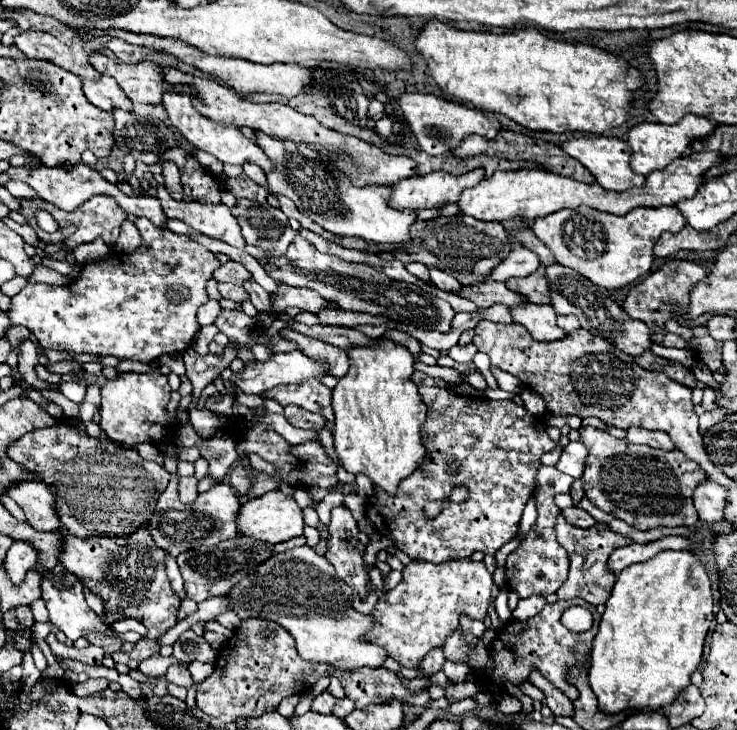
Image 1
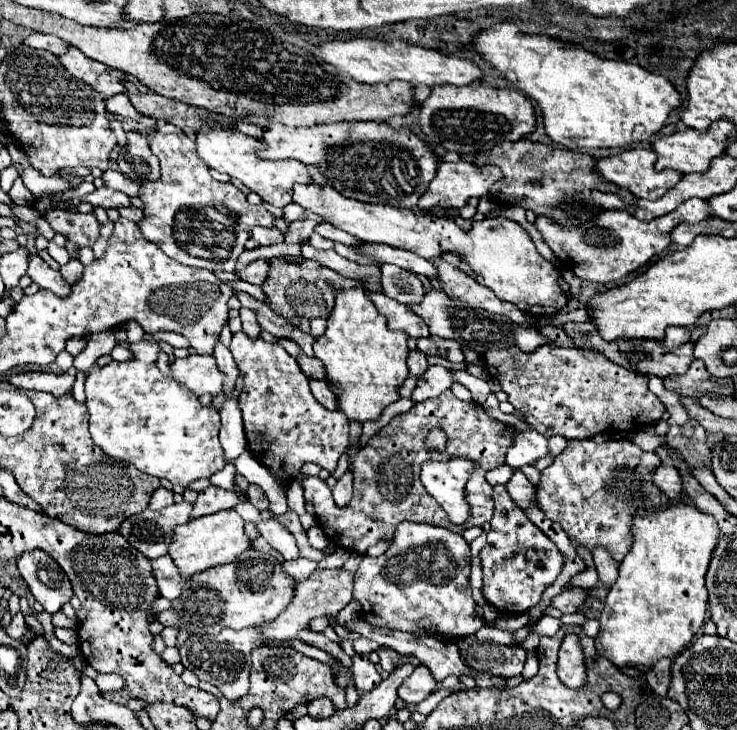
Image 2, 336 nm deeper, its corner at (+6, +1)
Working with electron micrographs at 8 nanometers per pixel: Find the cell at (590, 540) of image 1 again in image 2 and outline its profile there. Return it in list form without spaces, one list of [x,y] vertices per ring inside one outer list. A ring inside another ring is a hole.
[[[516,469],[512,473],[512,479],[506,483],[506,491],[510,493],[512,501],[520,507],[520,509],[526,509],[534,499],[536,499],[536,493],[534,493],[534,485],[524,477],[524,473],[520,469]]]

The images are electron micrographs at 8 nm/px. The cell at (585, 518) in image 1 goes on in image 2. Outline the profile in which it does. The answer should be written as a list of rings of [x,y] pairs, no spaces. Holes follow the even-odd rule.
[[[604,547],[594,549],[594,563],[596,563],[596,571],[600,581],[610,589],[614,585],[614,581],[618,579],[618,563],[610,557],[610,553]]]

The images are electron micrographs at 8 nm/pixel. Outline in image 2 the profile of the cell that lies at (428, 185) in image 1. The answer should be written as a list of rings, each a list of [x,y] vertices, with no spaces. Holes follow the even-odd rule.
[[[442,161],[438,165],[438,173],[436,177],[432,179],[428,191],[420,197],[418,201],[418,207],[424,209],[424,211],[430,211],[432,207],[446,207],[446,209],[460,209],[466,205],[466,201],[470,197],[482,197],[490,191],[490,187],[502,179],[502,171],[496,167],[496,165],[474,165],[474,163],[468,163],[468,161],[456,161],[456,163],[448,163],[448,161]]]

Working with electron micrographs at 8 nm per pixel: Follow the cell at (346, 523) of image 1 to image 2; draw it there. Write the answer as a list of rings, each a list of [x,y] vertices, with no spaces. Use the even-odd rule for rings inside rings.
[[[346,471],[338,479],[338,483],[332,489],[332,495],[334,495],[336,505],[346,505],[350,501],[350,497],[352,497],[352,473],[350,471]]]

